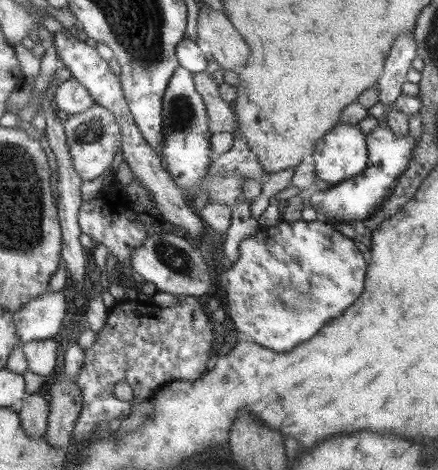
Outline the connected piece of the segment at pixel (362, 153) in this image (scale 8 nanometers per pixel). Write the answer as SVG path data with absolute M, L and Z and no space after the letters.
M339 123L319 140L318 146L315 147L310 158L313 160L314 170L316 170L318 178L332 186L365 171L370 164L368 152L367 134L364 134L359 125Z

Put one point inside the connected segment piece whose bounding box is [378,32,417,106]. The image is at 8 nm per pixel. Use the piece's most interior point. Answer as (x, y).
(399, 62)

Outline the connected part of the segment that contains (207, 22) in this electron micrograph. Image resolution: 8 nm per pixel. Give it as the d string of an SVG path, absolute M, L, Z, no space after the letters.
M203 2L198 13L198 39L210 46L210 56L223 69L244 69L250 60L250 50L244 38L234 30L230 20Z

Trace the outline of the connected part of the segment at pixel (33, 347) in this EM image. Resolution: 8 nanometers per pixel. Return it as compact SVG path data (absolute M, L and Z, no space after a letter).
M54 339L26 343L29 370L45 377L52 376L58 368L58 350L60 346Z

